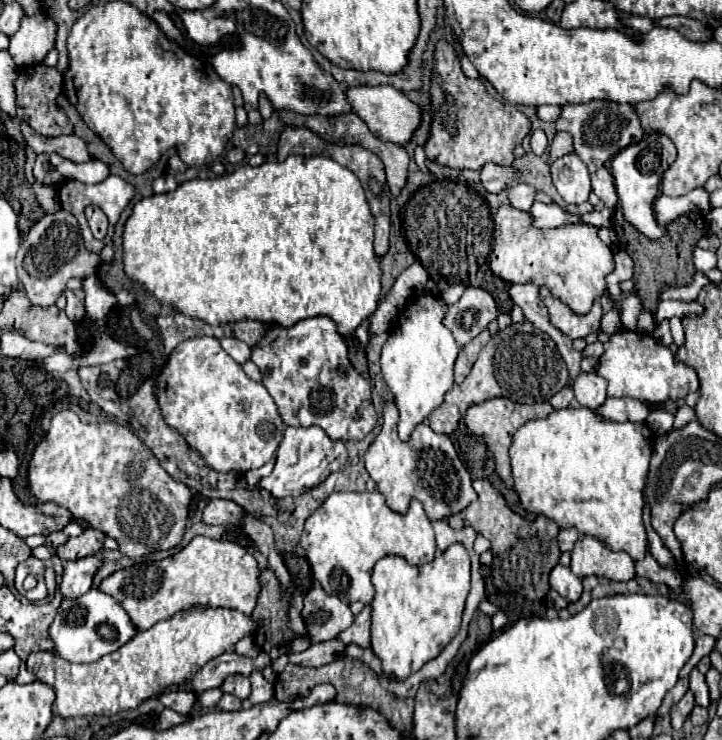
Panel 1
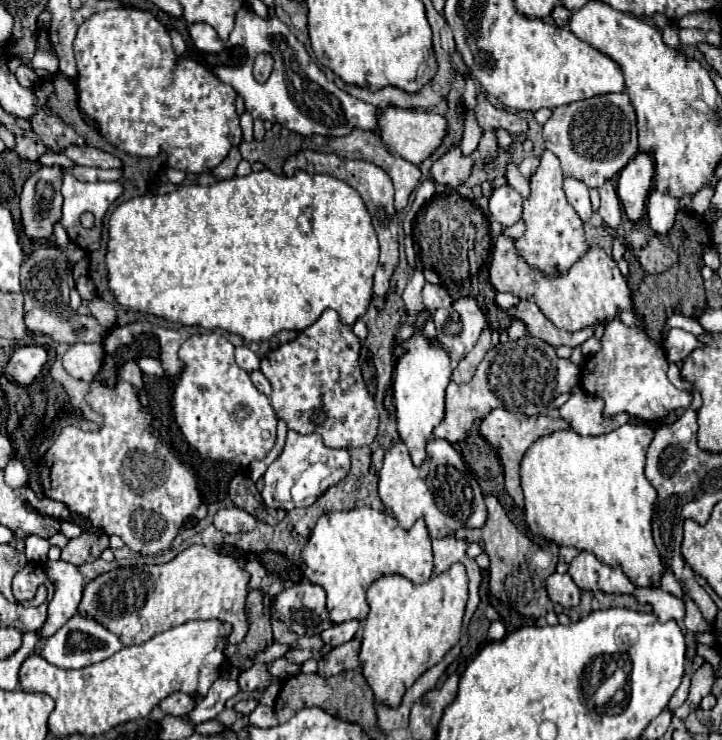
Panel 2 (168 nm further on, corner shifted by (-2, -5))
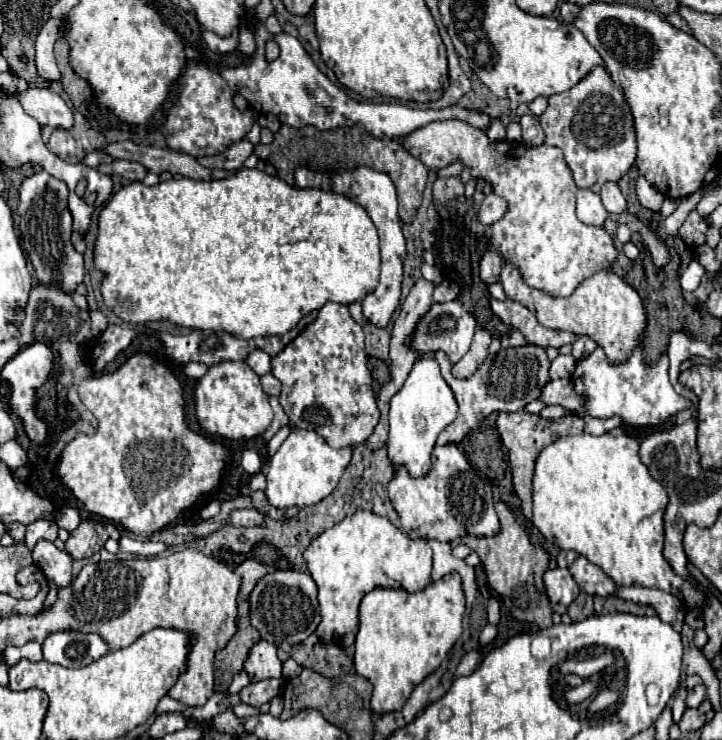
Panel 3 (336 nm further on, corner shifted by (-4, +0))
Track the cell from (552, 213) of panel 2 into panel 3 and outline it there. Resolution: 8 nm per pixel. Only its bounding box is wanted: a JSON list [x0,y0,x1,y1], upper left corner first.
[400,120,616,296]

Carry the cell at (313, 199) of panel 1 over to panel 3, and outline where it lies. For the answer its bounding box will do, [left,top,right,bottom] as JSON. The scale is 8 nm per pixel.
[94,168,380,338]

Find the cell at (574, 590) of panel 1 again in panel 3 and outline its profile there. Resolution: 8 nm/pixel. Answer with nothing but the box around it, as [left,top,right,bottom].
[544,568,578,606]

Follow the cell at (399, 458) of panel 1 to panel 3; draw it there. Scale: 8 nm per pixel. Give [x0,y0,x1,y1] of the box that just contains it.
[388,444,500,542]

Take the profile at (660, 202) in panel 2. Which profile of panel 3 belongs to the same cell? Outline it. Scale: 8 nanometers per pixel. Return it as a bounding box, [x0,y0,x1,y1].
[636,176,664,212]

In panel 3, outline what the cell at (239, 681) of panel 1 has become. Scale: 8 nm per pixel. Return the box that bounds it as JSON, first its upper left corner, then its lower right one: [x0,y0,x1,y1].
[244,640,282,682]

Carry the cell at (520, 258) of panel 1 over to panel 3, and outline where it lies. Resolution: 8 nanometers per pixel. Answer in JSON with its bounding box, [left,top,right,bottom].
[498,262,646,362]

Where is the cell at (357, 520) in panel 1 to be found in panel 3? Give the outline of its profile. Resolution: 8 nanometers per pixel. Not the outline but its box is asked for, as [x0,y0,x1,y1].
[304,510,432,650]

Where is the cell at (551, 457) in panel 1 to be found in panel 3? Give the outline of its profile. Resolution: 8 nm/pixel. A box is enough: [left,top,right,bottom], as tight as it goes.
[532,428,704,606]

